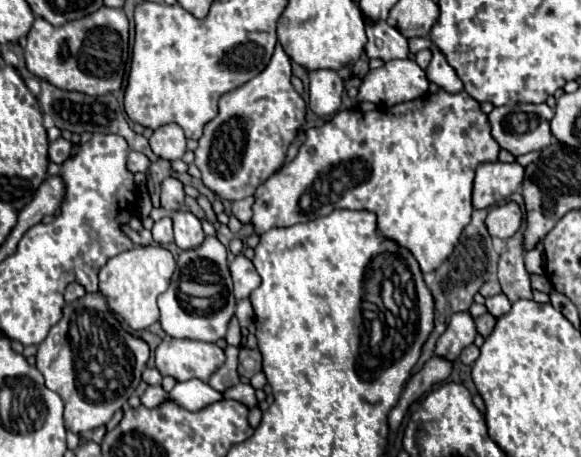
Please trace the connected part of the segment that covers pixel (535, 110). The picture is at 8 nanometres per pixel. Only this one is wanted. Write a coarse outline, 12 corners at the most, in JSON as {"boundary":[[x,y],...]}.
{"boundary":[[547,104],[487,114],[493,140],[513,156],[551,144]]}

